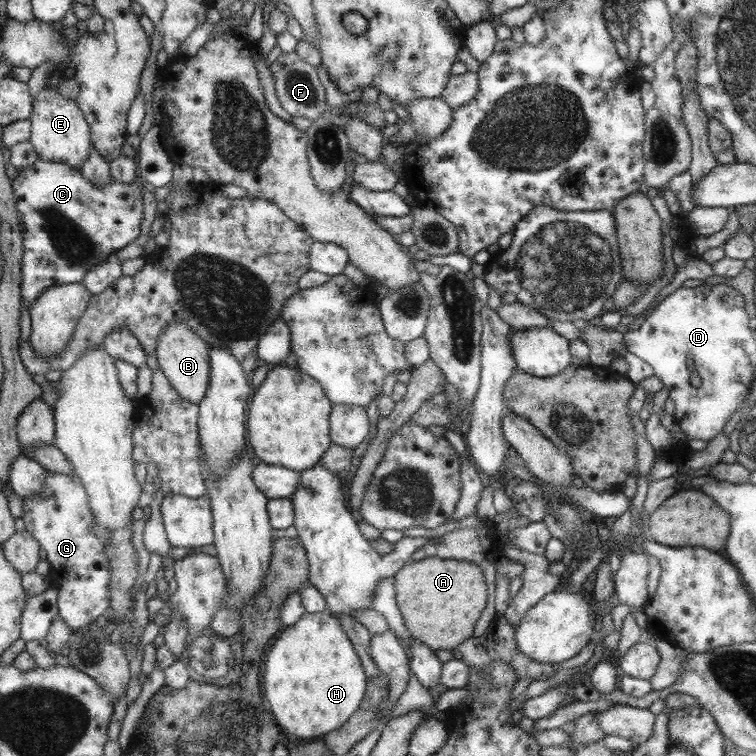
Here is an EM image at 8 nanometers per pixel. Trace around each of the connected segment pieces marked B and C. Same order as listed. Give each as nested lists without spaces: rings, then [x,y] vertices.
[[[170,322],[159,333],[155,356],[159,370],[170,381],[170,386],[179,396],[193,405],[198,405],[206,397],[210,382],[210,349],[185,322]]]
[[[38,159],[19,170],[12,180],[14,198],[22,225],[22,282],[21,297],[26,308],[31,308],[35,299],[51,286],[79,283],[100,262],[112,258],[124,246],[139,236],[141,222],[141,190],[137,183],[110,181],[107,186],[97,187],[79,174],[75,167],[66,163],[43,162]]]

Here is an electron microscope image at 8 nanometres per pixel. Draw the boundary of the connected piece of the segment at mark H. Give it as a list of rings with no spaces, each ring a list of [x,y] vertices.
[[[329,612],[303,614],[294,625],[280,631],[267,651],[264,664],[263,690],[267,690],[269,710],[275,714],[275,722],[279,722],[287,734],[293,734],[299,740],[324,736],[338,729],[359,709],[366,696],[367,680],[361,659],[341,623]]]

